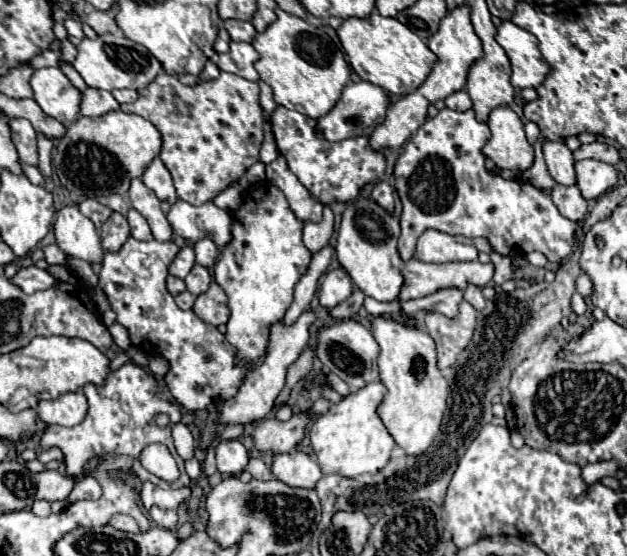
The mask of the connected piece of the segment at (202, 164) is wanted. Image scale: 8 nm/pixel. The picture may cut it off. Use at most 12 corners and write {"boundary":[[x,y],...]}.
{"boundary":[[159,73],[121,105],[203,205],[259,161],[259,85]]}

